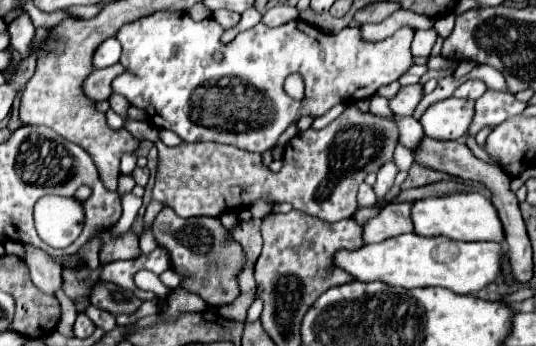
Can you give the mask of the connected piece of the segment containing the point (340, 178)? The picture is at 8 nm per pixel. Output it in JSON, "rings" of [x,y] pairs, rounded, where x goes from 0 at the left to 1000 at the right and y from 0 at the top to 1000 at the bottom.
{"rings":[[[666,301],[621,347],[603,376],[573,376],[554,387],[528,445],[528,486],[504,497],[491,477],[487,445],[457,439],[438,422],[371,410],[338,416],[330,428],[308,422],[300,405],[285,410],[297,434],[293,520],[285,538],[285,578],[319,595],[338,630],[401,624],[424,613],[450,613],[472,584],[506,578],[509,590],[539,584],[550,607],[591,624],[606,642],[655,630],[666,607],[666,543],[685,503],[703,497],[715,474],[733,462],[744,410],[741,341],[711,341],[696,324],[674,324]]]}

